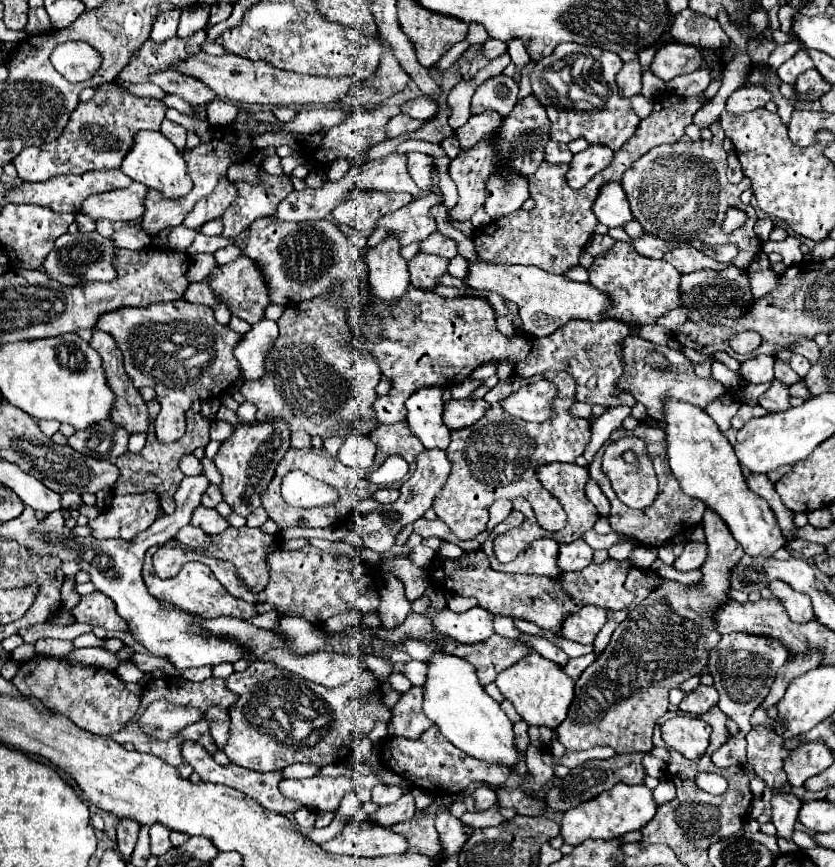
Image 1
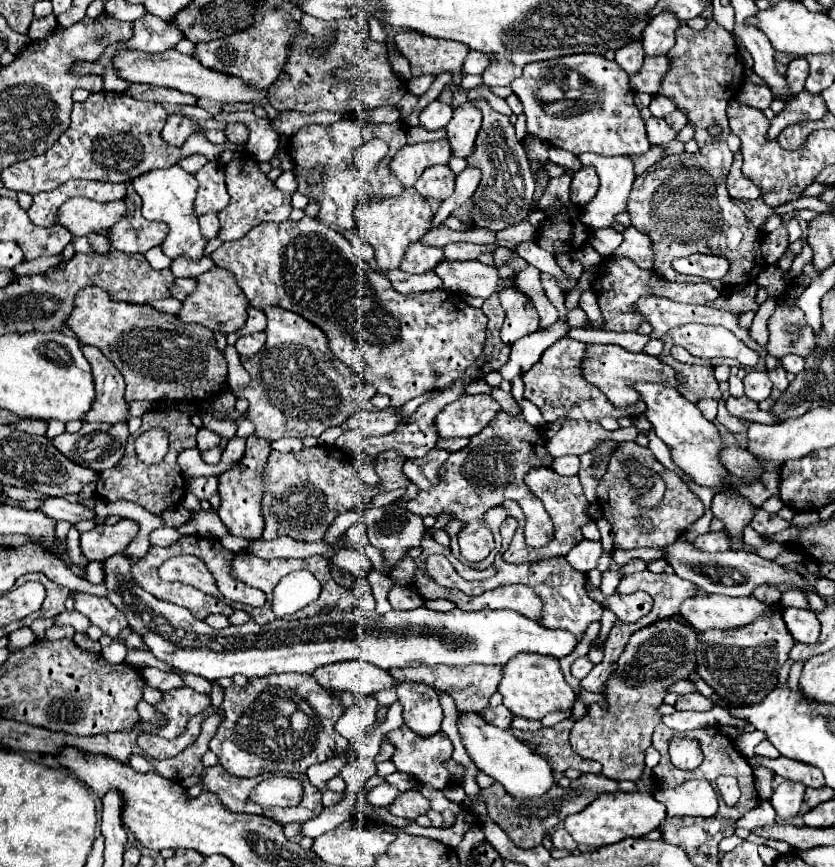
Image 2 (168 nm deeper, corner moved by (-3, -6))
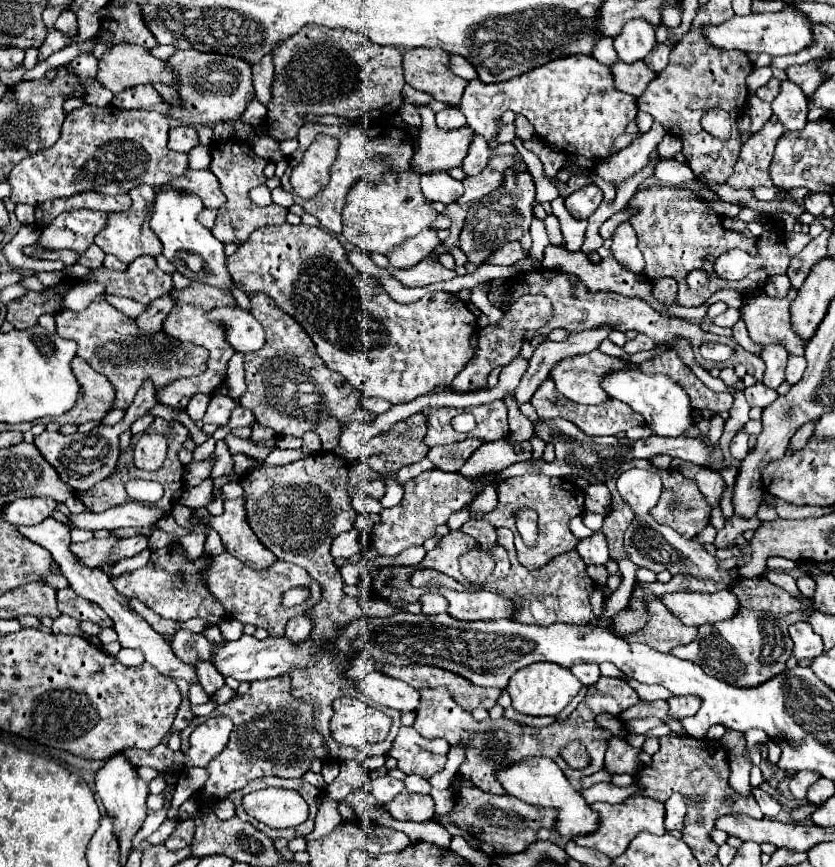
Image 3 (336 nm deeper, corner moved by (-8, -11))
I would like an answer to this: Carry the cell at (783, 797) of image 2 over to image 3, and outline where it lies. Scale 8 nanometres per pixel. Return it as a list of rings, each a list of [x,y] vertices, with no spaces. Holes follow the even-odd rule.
[[[797,772],[797,774],[791,778],[791,784],[789,784],[789,790],[791,790],[793,798],[795,798],[795,800],[805,800],[809,786],[811,786],[817,778],[819,778],[819,776],[817,776],[815,772]]]

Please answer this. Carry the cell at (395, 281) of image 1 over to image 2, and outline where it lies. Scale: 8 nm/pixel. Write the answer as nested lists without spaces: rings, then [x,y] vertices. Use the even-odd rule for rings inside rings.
[[[406,187],[396,197],[368,197],[368,201],[360,203],[354,209],[354,217],[356,217],[360,235],[376,251],[376,269],[378,271],[398,269],[400,259],[402,259],[404,251],[408,249],[408,243],[418,241],[432,229],[432,215],[434,213],[432,213],[428,201],[414,187]]]

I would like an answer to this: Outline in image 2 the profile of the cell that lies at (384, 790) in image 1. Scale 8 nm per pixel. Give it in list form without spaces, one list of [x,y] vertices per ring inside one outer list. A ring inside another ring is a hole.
[[[384,781],[370,791],[370,803],[376,807],[388,807],[388,803],[392,803],[392,799],[396,799],[396,795],[398,795],[398,789]]]

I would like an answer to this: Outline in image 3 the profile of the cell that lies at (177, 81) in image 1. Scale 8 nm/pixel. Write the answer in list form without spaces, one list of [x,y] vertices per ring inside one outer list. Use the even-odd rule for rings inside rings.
[[[137,86],[137,88],[127,88],[113,98],[113,106],[131,110],[131,108],[143,108],[143,110],[153,110],[157,104],[163,104],[163,96],[153,88],[153,86]]]

